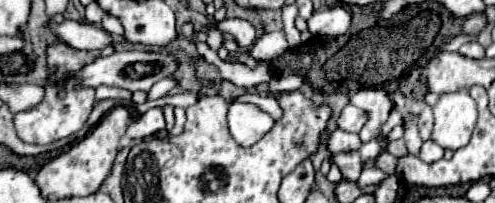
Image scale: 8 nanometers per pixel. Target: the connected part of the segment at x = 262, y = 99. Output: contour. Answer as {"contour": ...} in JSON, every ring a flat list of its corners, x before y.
{"contour":[[244,94,244,96,240,96,238,98,240,102,252,102,252,104,256,104,256,106,260,106,262,110,266,110,274,120,280,120,280,114,284,114,282,110,280,110,280,104,278,104,278,100,274,98,274,96,258,96,258,94]]}

